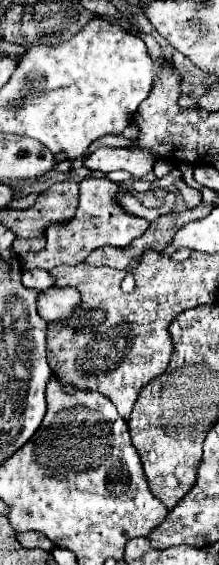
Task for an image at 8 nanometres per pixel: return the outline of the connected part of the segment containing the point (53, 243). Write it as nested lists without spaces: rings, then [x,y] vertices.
[[[85,178],[79,183],[79,204],[73,219],[47,227],[47,245],[40,251],[29,251],[21,255],[23,269],[53,269],[57,265],[79,265],[87,255],[103,245],[125,247],[133,239],[141,237],[149,229],[149,221],[137,215],[121,211],[117,204],[118,185],[107,178]]]

